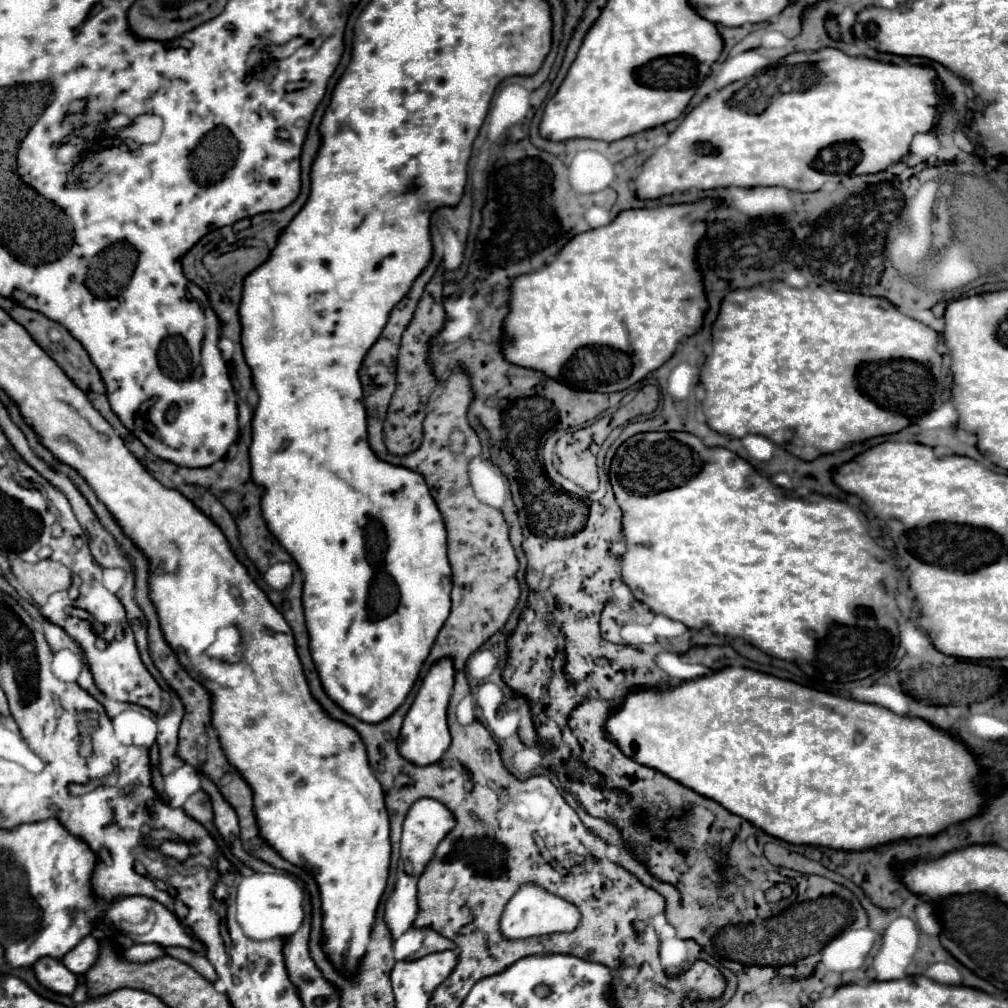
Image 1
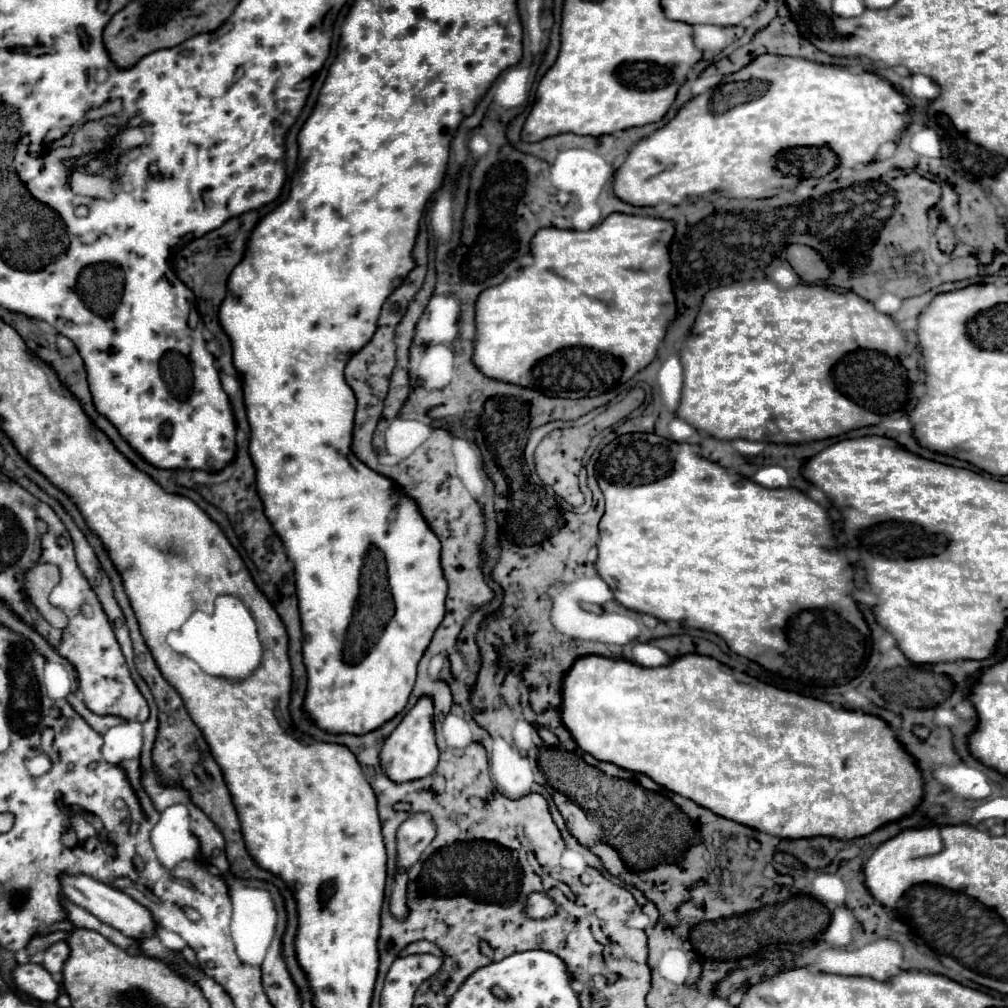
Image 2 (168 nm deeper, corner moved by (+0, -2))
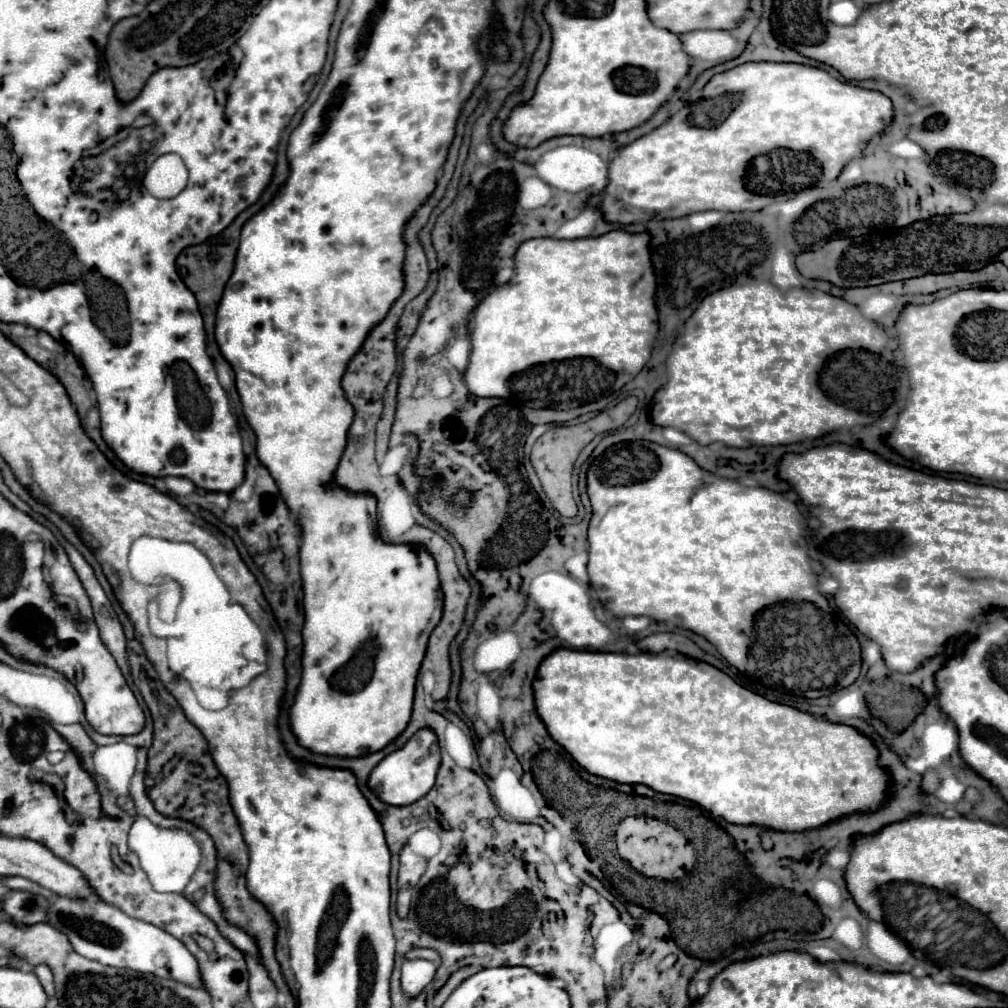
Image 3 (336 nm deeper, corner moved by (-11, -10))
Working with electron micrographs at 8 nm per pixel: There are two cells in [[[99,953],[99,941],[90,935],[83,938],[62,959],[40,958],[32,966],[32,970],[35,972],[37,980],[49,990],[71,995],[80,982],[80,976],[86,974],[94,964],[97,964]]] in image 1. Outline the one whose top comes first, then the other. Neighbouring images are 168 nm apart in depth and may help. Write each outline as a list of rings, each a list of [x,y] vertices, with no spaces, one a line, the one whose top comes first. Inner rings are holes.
[[[90,935],[83,938],[71,952],[66,953],[61,963],[64,963],[74,975],[81,976],[97,964],[99,953],[99,941]]]
[[[40,958],[32,970],[43,986],[59,994],[73,994],[80,982],[80,976],[74,975],[58,958]]]

